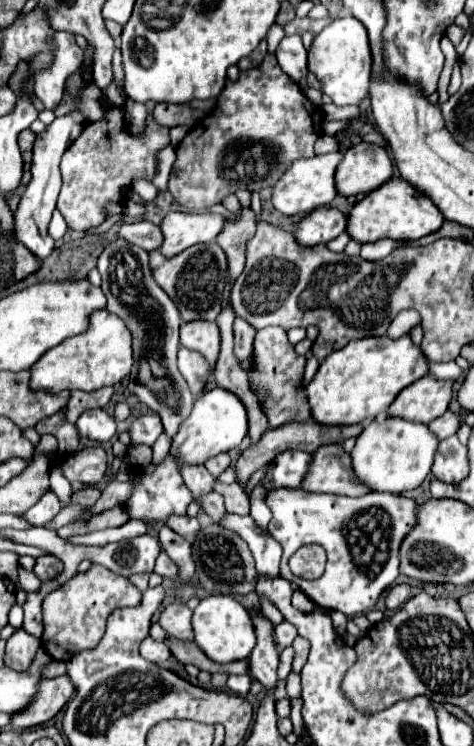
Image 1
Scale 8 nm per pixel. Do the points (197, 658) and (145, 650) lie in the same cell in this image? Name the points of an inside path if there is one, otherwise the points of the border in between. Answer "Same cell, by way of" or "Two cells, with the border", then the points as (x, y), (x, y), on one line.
Two cells, with the border (149, 636), (152, 637), (152, 639), (165, 643), (168, 646), (168, 649), (170, 649), (170, 651), (172, 652), (172, 659)

